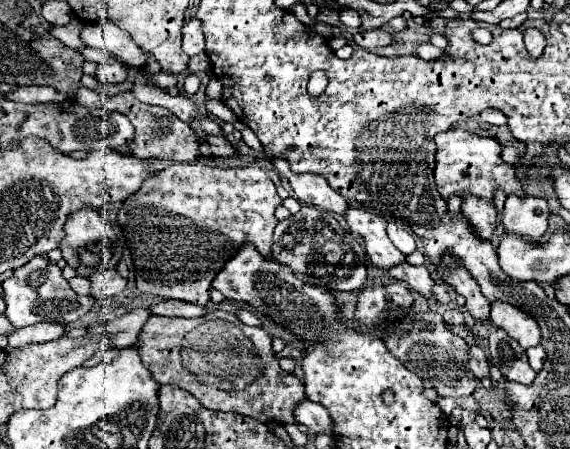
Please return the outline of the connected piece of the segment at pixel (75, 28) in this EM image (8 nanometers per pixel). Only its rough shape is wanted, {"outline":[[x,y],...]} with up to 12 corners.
{"outline":[[74,17],[67,26],[53,26],[51,34],[75,50],[85,48],[79,38],[84,22]]}

